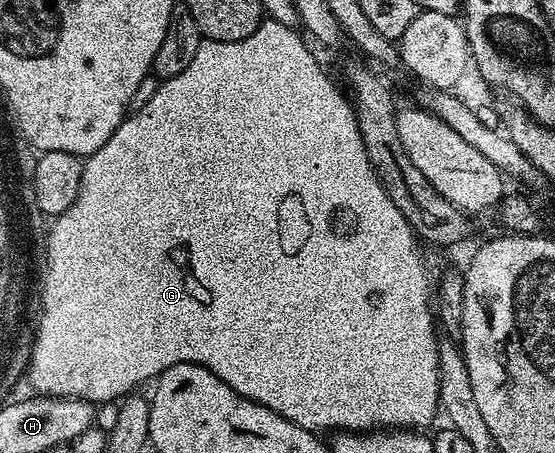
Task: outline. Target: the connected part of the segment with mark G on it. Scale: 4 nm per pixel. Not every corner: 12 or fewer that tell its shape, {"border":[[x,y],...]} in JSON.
{"border":[[296,26],[202,38],[45,243],[38,396],[198,363],[425,429],[422,244]]}

